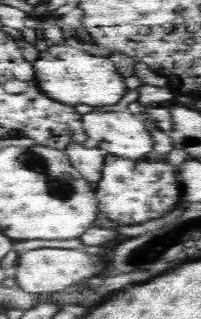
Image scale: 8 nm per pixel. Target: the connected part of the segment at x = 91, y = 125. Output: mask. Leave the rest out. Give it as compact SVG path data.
M91 111L81 116L89 136L87 146L97 146L131 160L143 158L153 150L153 138L137 116L127 112Z

